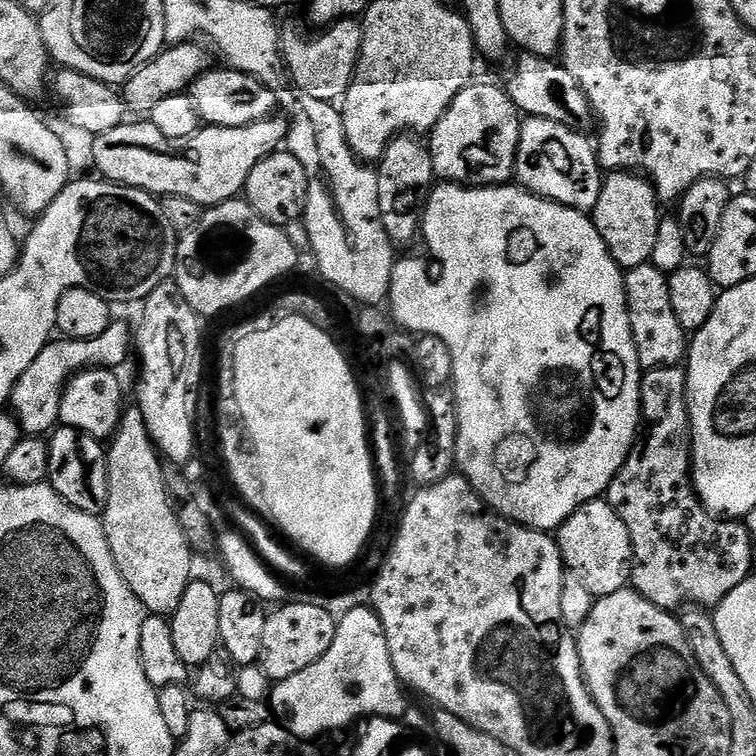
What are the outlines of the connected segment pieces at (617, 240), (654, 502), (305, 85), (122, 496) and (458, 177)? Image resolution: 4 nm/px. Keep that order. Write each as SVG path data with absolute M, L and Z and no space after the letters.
M625 170L623 172L609 171L604 176L604 185L600 191L598 206L594 209L594 219L598 234L602 234L602 242L606 242L614 262L621 268L625 270L637 268L651 261L662 219L660 208L662 208L662 204L661 201L656 199L656 189L652 181L643 175Z
M683 367L675 368L649 368L640 378L640 431L636 442L628 452L626 462L620 468L620 473L610 482L606 493L608 505L626 522L626 530L630 530L630 542L632 543L632 574L630 577L631 587L637 592L641 592L654 606L667 608L669 610L679 610L685 606L715 606L738 586L747 576L753 575L752 568L752 544L754 537L748 533L747 523L736 518L721 518L713 516L712 513L704 509L704 503L696 494L696 487L690 483L690 473L692 470L692 454L690 451L690 425L688 423L688 374Z
M345 18L317 32L320 32L317 36L303 36L300 32L283 33L282 51L286 71L293 84L310 94L310 98L336 102L344 97L352 85L356 63L360 61L364 29L355 19Z
M129 407L120 417L116 435L111 437L106 451L110 498L106 502L102 523L108 545L114 554L114 562L122 578L130 586L130 590L140 599L140 603L149 613L171 617L172 612L178 610L178 602L182 602L182 594L186 594L186 586L194 579L192 572L194 549L188 542L188 535L178 522L176 508L168 500L166 486L163 484L165 465L146 430L146 422L142 418L139 407Z
M473 82L462 89L450 102L446 114L432 127L428 150L432 153L432 171L440 182L459 184L469 188L495 188L513 179L516 171L516 147L520 137L521 113L503 87Z

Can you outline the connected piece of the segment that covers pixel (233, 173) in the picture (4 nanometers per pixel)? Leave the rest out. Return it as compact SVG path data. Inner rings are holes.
M276 114L267 120L259 120L258 122L247 124L241 128L214 128L211 126L204 126L190 137L166 138L162 136L161 131L156 129L155 126L149 122L143 122L143 124L131 124L131 122L125 122L119 124L114 130L106 130L105 132L99 133L99 135L93 139L96 141L91 141L90 147L92 146L92 160L96 163L97 170L100 171L97 173L99 173L103 179L113 184L125 184L127 188L141 188L142 191L151 192L152 195L157 198L163 198L165 196L181 196L182 198L190 198L190 202L198 202L201 206L211 206L214 204L221 204L227 200L235 200L243 193L244 183L250 174L250 170L254 170L254 166L258 166L258 162L263 156L268 155L270 152L277 151L277 149L287 141L289 127L289 121L285 119L283 115Z

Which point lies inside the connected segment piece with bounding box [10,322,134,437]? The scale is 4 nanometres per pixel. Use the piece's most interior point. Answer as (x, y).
(36, 398)

